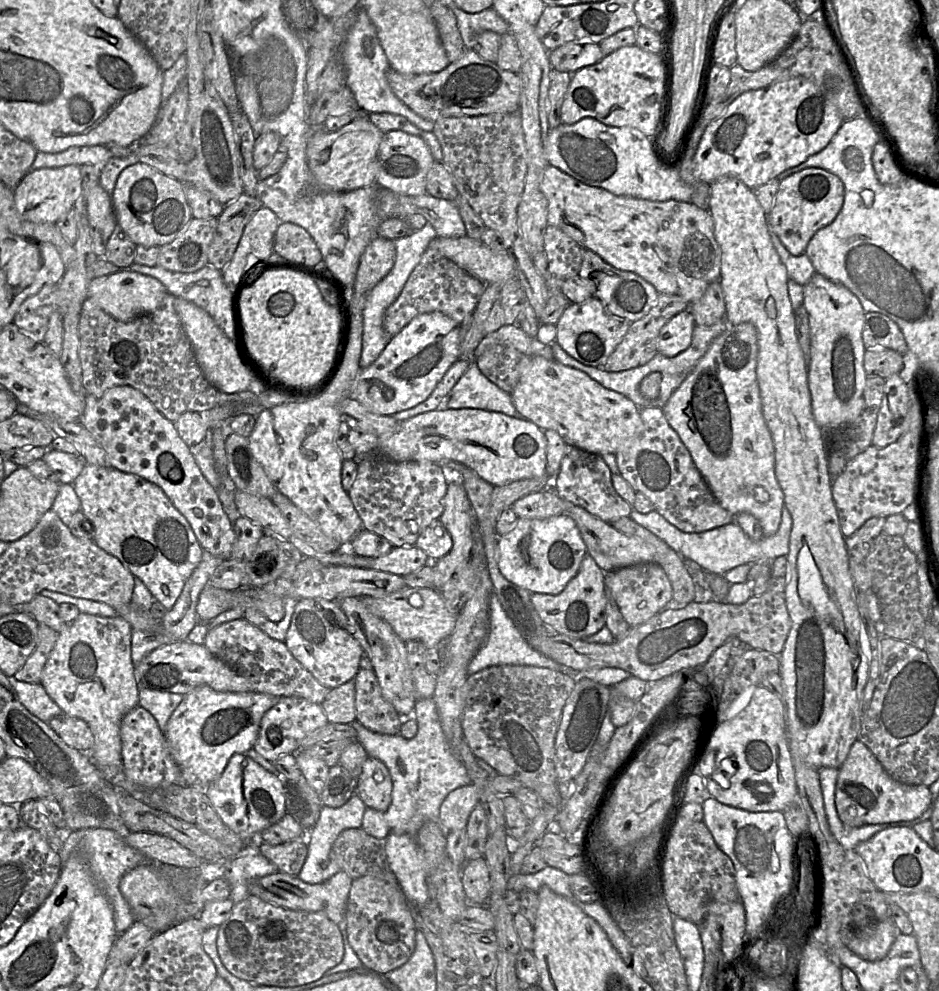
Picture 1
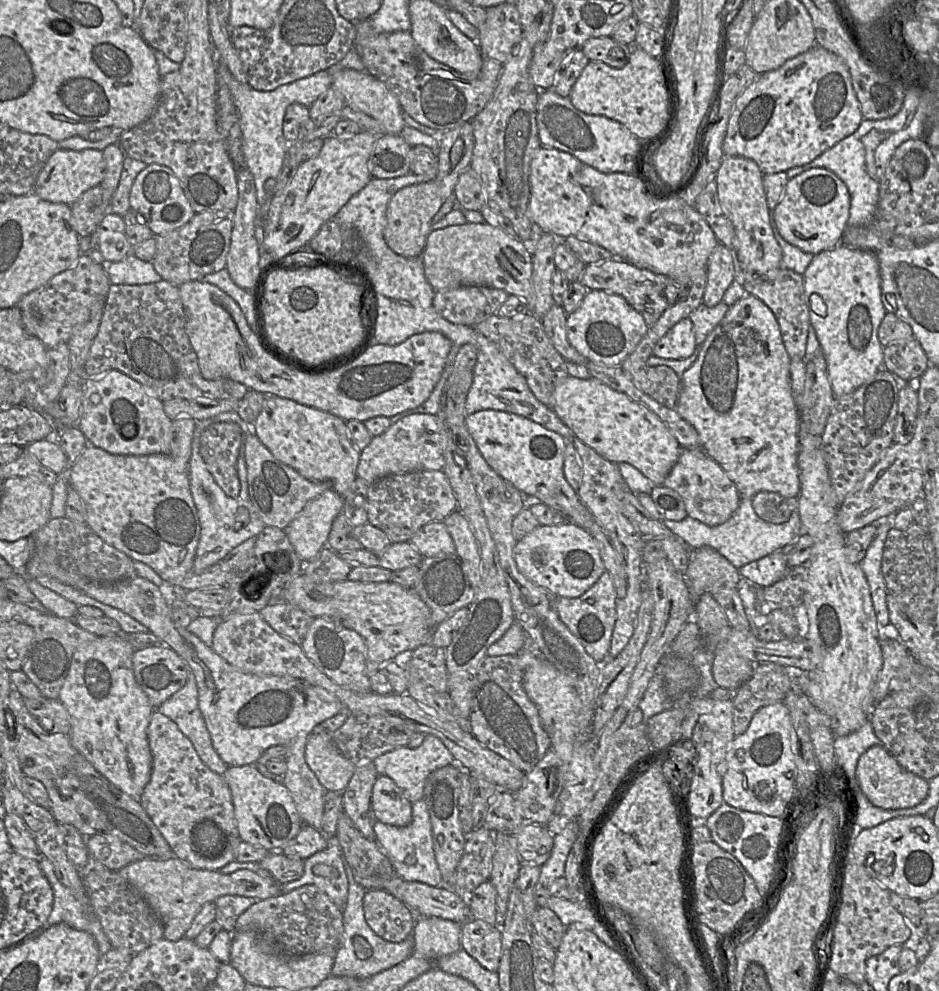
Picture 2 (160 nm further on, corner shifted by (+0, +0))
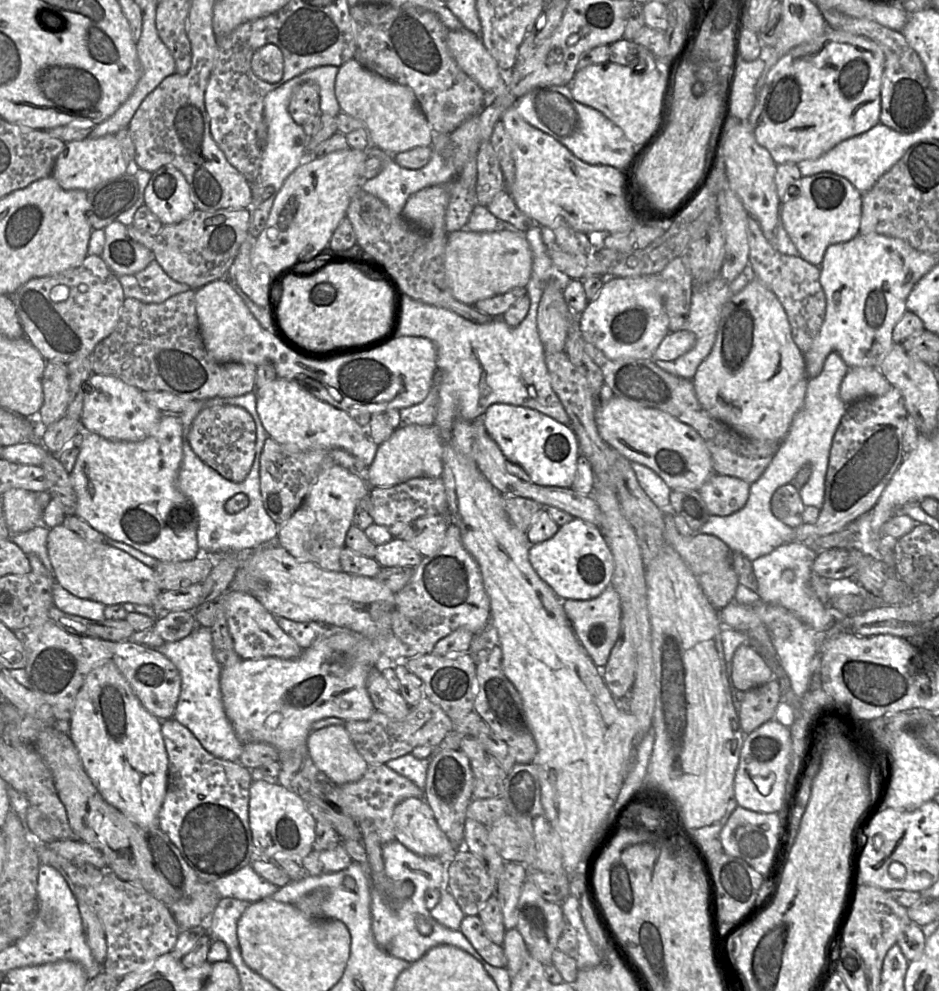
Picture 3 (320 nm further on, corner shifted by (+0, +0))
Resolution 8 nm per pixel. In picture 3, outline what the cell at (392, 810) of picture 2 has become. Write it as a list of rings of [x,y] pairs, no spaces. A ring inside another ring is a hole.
[[[411,797],[402,800],[396,805],[392,820],[396,840],[419,856],[449,860],[457,851],[457,848],[438,826],[434,813],[425,799]]]

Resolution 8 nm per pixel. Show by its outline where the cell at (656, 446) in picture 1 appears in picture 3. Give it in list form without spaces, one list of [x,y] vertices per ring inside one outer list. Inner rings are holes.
[[[714,473],[698,492],[711,515],[728,516],[745,506],[750,484],[736,477]]]

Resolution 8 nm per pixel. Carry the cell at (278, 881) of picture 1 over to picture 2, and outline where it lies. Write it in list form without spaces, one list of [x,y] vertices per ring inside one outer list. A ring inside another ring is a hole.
[[[143,858],[117,872],[158,916],[163,924],[163,937],[170,941],[183,938],[203,905],[214,902],[220,896],[238,895],[264,900],[281,893],[281,884],[272,877],[262,877],[246,869],[230,874],[196,869],[178,858]]]

